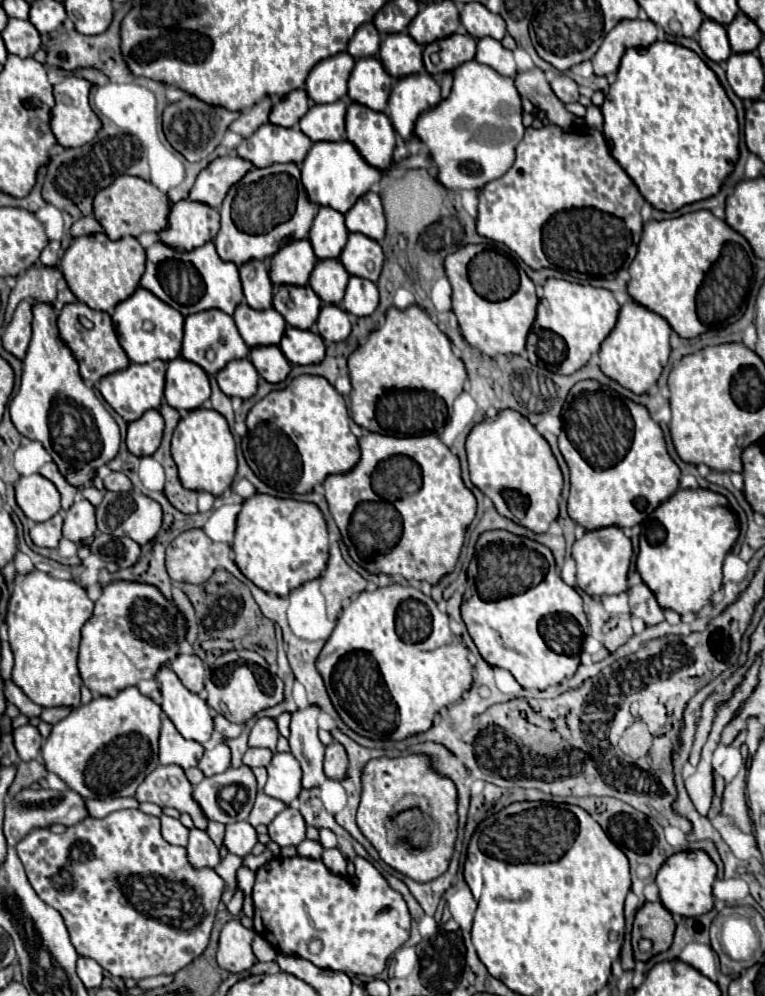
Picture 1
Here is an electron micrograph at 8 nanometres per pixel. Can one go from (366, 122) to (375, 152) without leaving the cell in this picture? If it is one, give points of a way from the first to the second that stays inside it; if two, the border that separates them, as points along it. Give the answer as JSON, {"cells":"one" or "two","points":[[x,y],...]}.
{"cells":"one","points":[[373,137]]}

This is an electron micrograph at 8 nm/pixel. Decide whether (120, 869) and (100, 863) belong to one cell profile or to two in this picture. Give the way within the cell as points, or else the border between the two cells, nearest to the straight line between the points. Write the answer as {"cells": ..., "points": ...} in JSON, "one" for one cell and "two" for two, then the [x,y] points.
{"cells":"one","points":[[100,865]]}

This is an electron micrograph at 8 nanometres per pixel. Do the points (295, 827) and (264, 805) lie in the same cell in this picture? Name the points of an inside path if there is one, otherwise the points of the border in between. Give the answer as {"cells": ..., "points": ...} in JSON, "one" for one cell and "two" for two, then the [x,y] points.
{"cells":"two","points":[[268,826],[273,821],[273,818],[275,818],[275,816],[277,816],[279,812],[285,810],[285,808],[287,808],[288,805]]}

